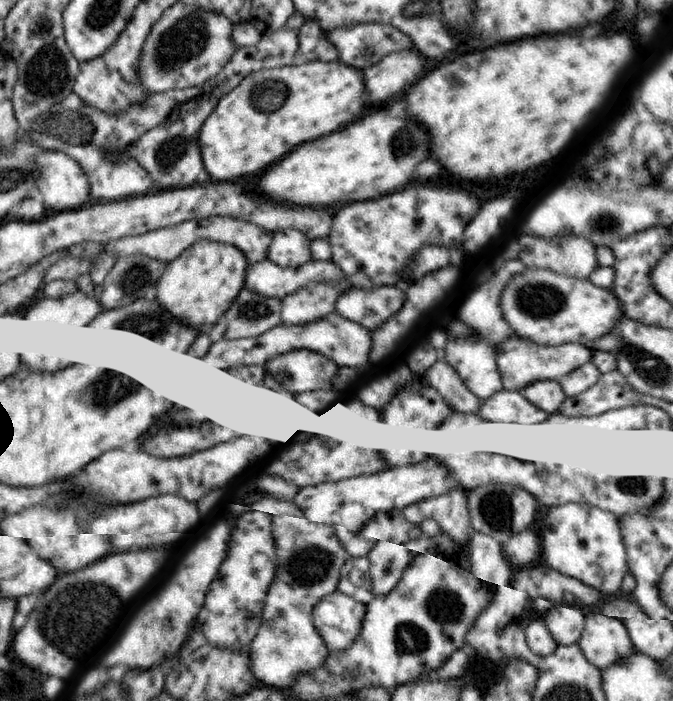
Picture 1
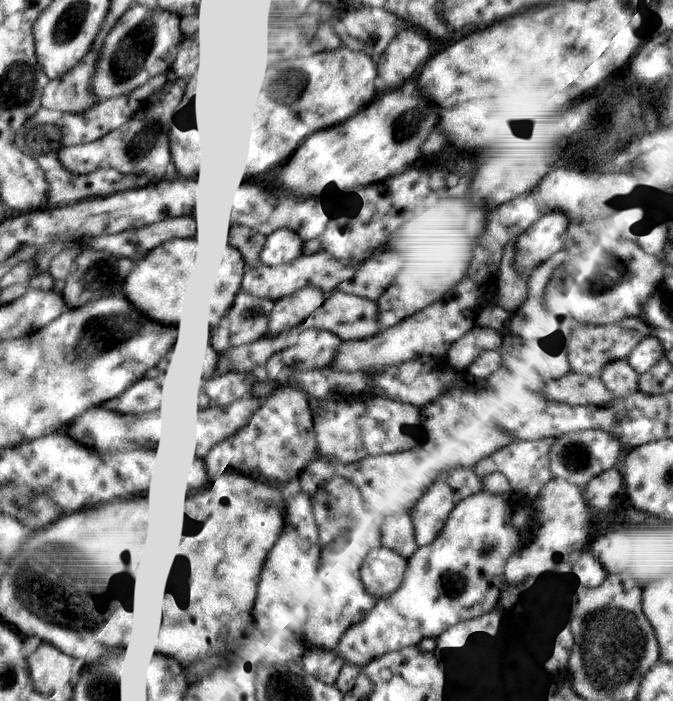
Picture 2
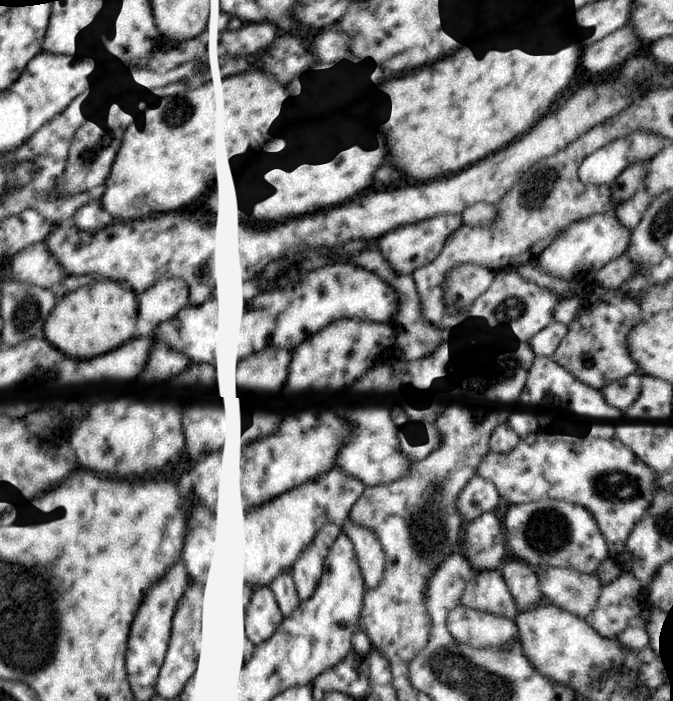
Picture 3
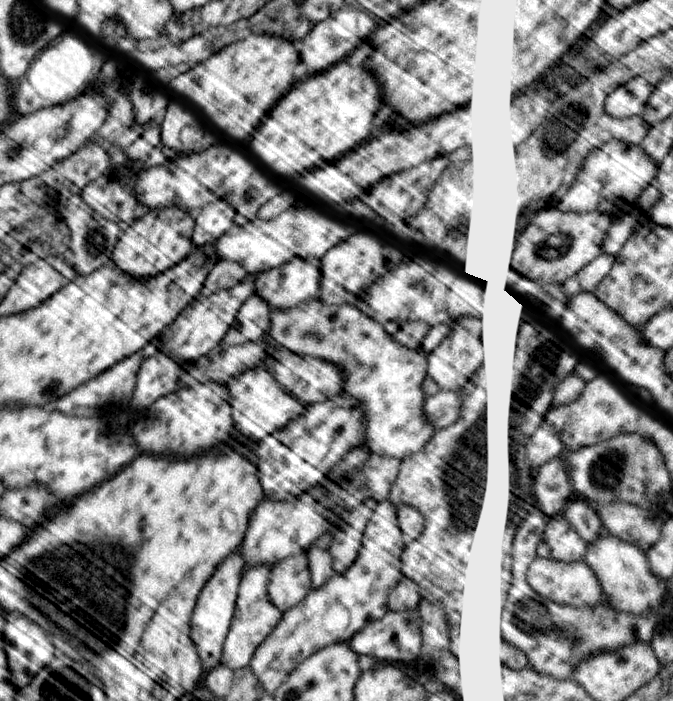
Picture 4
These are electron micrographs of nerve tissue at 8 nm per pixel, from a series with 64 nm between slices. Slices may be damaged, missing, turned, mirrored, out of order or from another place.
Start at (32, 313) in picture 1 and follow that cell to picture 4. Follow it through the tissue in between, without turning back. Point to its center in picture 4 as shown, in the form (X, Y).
(36, 284)

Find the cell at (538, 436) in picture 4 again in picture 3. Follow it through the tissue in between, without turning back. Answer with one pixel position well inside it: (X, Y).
(480, 496)

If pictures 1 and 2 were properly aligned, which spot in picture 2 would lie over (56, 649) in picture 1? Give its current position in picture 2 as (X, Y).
(26, 611)

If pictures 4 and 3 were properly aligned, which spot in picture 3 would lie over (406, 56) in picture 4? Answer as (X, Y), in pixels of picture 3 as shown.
(424, 108)

